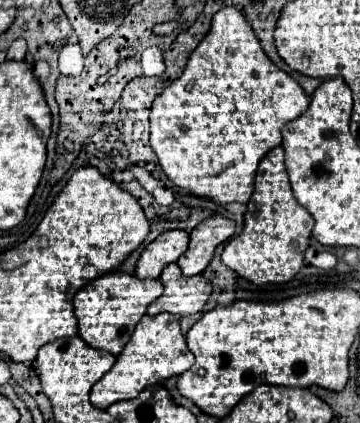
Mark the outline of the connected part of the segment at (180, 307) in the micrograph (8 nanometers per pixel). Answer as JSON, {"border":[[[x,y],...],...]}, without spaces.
{"border":[[[176,263],[164,267],[160,281],[164,285],[164,293],[148,305],[148,315],[158,315],[162,311],[178,317],[200,313],[212,293],[208,279],[202,275],[186,277]]]}

